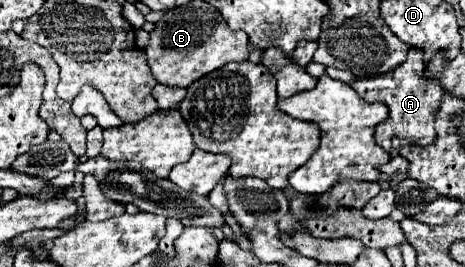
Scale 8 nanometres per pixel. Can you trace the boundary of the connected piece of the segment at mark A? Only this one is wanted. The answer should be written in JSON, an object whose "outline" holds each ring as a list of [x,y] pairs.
{"outline":[[[412,48],[408,52],[408,58],[404,64],[400,64],[396,70],[388,72],[386,76],[380,76],[378,80],[350,80],[350,72],[346,70],[338,70],[338,68],[326,68],[326,72],[332,78],[338,78],[340,82],[346,82],[350,86],[354,86],[358,90],[358,94],[366,100],[366,102],[382,102],[388,106],[390,116],[388,120],[384,120],[382,124],[376,126],[374,132],[374,140],[380,148],[384,148],[386,152],[392,152],[392,138],[400,138],[402,144],[418,144],[422,148],[434,144],[436,140],[436,130],[434,130],[434,118],[436,112],[440,110],[440,102],[442,102],[442,88],[438,88],[438,82],[430,80],[424,76],[426,64],[422,60],[422,52],[418,52],[416,48]]]}

